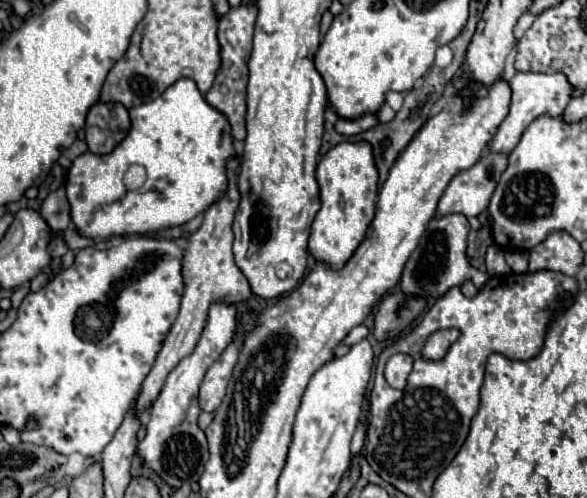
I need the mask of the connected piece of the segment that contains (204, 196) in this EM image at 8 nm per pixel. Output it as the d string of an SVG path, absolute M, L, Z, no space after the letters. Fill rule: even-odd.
M180 79L158 99L140 107L132 107L130 117L132 129L128 137L112 153L108 153L108 157L96 157L94 153L86 151L74 159L68 171L66 195L70 201L70 217L82 237L108 239L114 235L144 235L166 227L178 227L202 213L208 205L212 205L212 201L216 201L216 197L220 197L220 193L224 193L224 189L228 189L226 161L236 155L230 139L230 127L226 117L204 101L204 95L198 91L192 79ZM134 163L146 167L146 183L150 183L150 187L144 185L142 189L130 191L124 185L124 173Z

